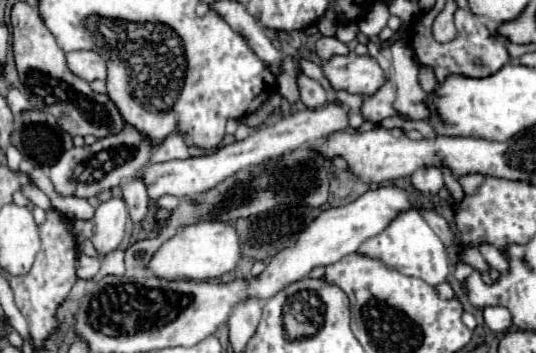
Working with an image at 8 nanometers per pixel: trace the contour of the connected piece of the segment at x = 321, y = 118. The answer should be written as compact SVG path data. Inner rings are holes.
M331 103L321 109L313 109L313 111L305 109L305 111L289 115L289 117L277 119L275 123L251 133L243 141L235 141L233 145L219 147L211 155L189 157L183 161L173 159L167 163L149 163L143 169L143 179L149 187L149 197L153 197L153 199L159 199L167 193L171 193L175 197L197 197L197 195L217 187L221 181L229 179L233 173L237 173L241 169L259 165L267 159L289 153L301 145L311 145L311 143L315 143L315 139L325 139L327 135L331 135L335 131L343 131L345 127L347 127L347 111L339 103Z

